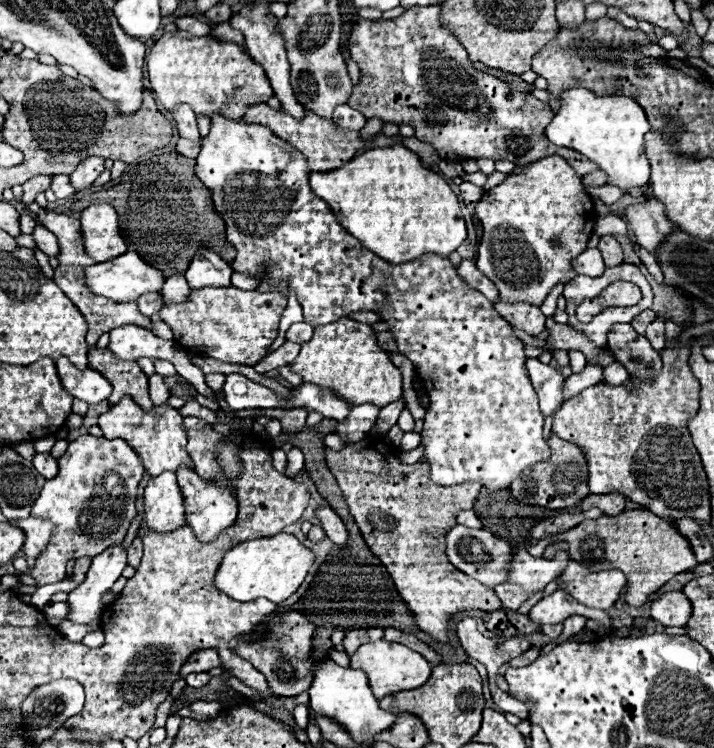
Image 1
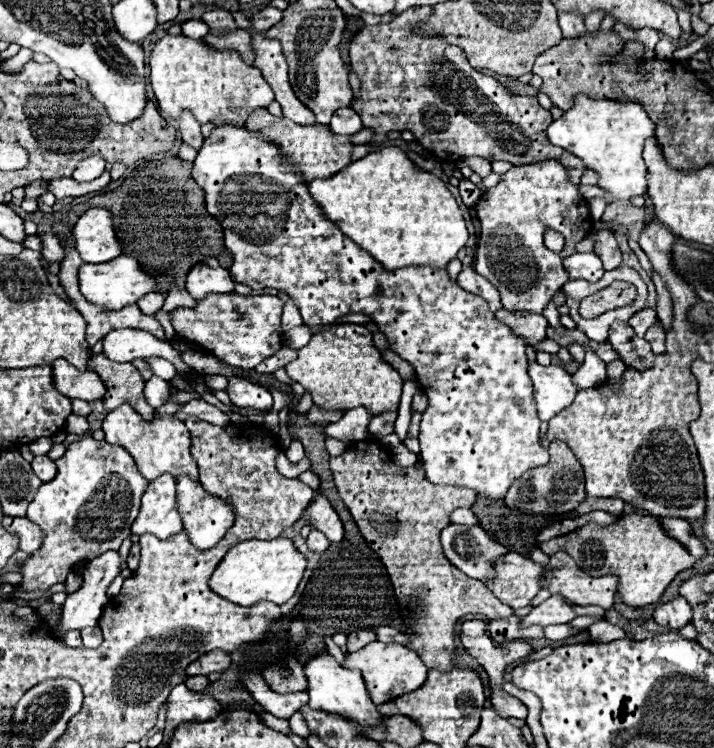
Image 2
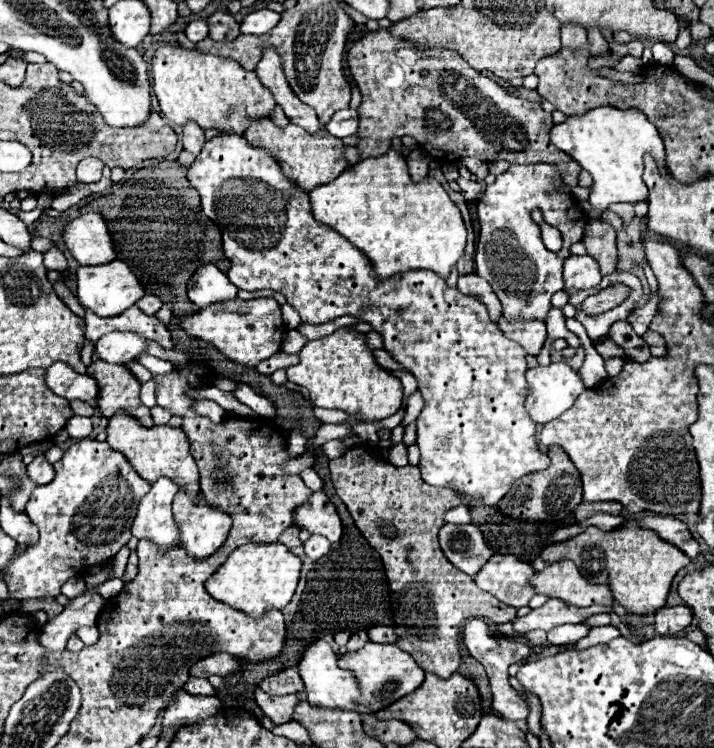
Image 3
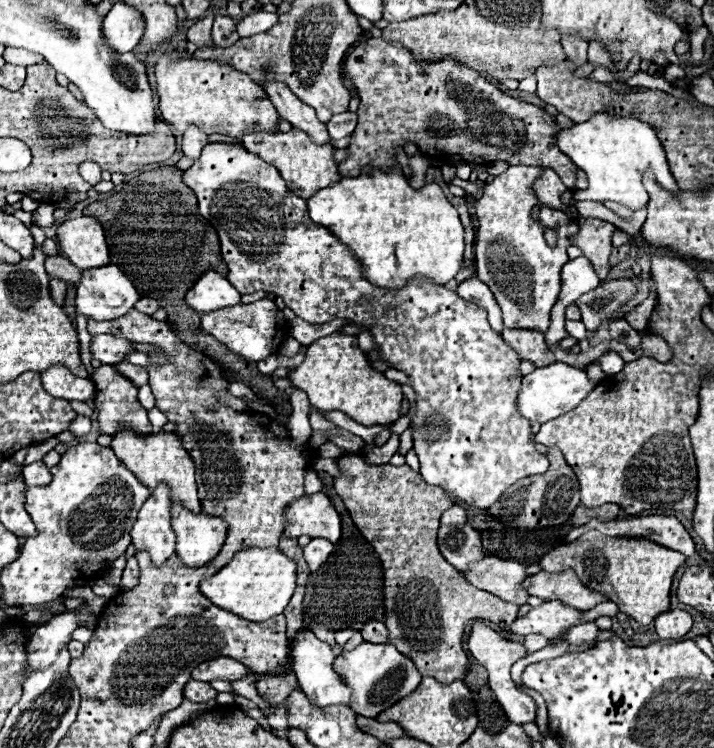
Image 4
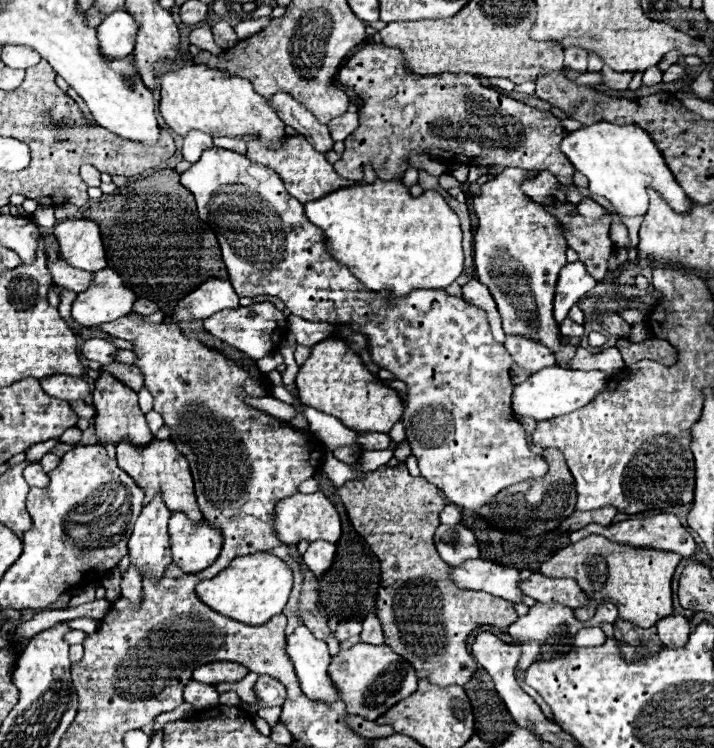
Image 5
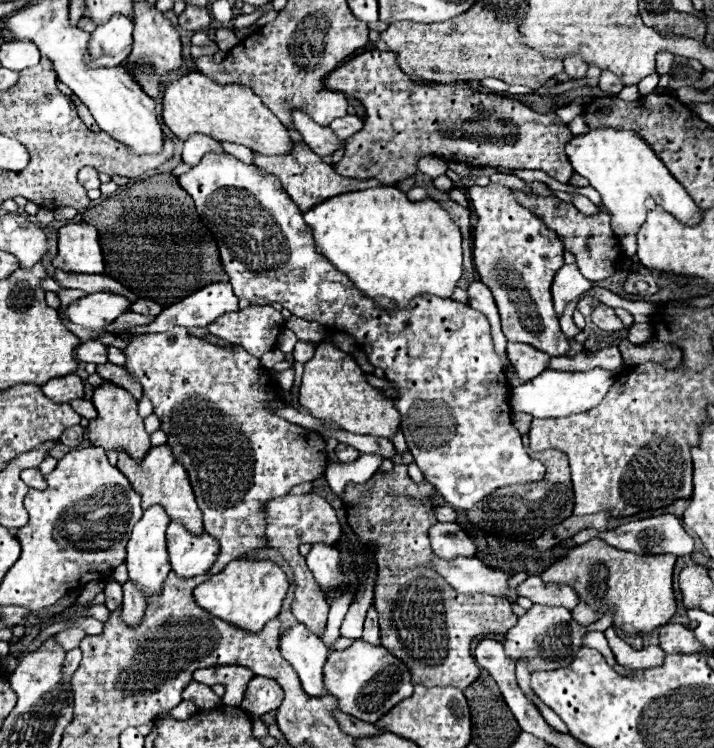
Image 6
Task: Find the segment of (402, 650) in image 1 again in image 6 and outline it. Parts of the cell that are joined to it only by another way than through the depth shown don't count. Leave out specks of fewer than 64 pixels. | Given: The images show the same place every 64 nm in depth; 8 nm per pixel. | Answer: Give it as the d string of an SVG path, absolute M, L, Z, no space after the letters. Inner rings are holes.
M356 640L350 648L342 652L336 650L328 656L324 666L324 684L326 690L338 698L338 708L344 714L372 724L414 692L412 676L406 664L402 664L402 660L398 660L386 648L372 646L364 640Z

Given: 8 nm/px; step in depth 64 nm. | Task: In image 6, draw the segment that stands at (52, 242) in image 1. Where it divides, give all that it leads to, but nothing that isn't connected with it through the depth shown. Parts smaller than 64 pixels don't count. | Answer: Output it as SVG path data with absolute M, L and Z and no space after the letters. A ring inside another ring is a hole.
M54 270L54 280L62 286L62 288L72 288L72 290L84 290L84 292L98 292L98 290L110 290L110 292L118 292L126 298L130 298L132 302L136 302L136 296L130 294L126 288L122 288L116 280L106 278L102 274L70 274L64 270Z

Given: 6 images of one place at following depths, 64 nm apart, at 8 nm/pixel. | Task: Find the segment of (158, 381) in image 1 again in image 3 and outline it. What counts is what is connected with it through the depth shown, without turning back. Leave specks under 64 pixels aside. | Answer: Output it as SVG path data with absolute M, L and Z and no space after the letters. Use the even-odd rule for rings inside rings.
M148 380L146 384L142 384L140 398L142 398L144 406L148 406L148 408L156 406L156 390L158 390L158 384L154 380Z

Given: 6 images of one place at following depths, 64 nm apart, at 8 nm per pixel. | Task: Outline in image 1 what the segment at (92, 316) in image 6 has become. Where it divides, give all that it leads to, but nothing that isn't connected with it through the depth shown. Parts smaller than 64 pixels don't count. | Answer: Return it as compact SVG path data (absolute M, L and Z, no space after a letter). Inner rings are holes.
M126 252L114 260L88 266L84 272L86 272L86 284L94 294L112 298L116 302L134 302L142 294L160 292L162 284L164 284L162 272L158 272L158 268L146 264L136 252Z

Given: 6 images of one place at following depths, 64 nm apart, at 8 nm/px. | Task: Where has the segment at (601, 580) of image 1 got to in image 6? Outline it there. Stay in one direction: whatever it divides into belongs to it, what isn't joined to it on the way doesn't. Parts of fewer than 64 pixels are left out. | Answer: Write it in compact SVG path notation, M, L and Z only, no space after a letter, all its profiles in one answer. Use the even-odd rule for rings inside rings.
M530 576L516 588L518 596L530 598L542 606L564 606L572 610L578 604L578 594L568 584L546 584L540 576Z

